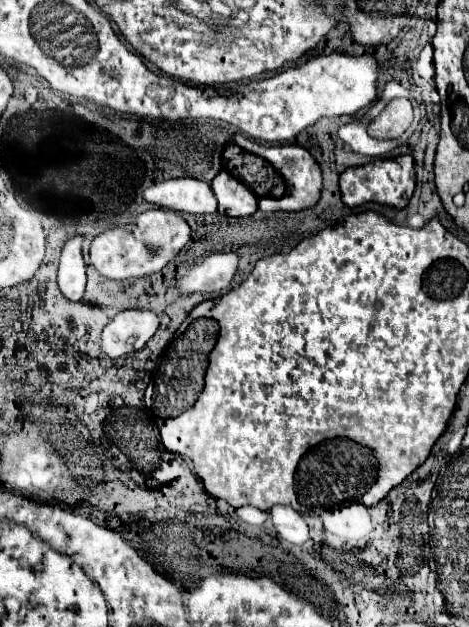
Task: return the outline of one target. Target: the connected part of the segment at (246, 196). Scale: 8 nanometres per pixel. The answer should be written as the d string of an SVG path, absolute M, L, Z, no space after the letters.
M221 171L213 183L211 189L219 201L219 213L227 217L247 217L257 211L257 199L255 193L245 187L239 179L231 177L229 173Z

